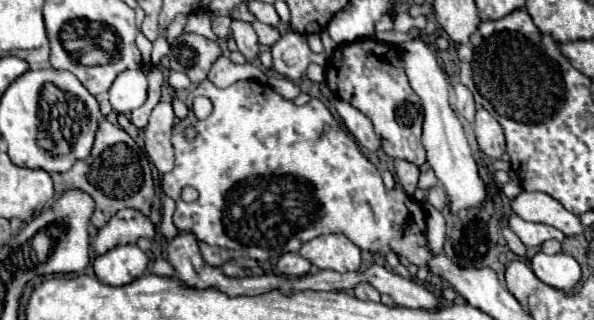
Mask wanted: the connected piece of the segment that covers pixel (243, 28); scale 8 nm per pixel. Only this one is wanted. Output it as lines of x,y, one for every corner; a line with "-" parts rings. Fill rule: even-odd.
235,20
235,22
231,22
231,32
237,42
239,52
245,56
247,62
253,62
259,54
259,42
257,42
257,34
255,34
253,26
249,22

